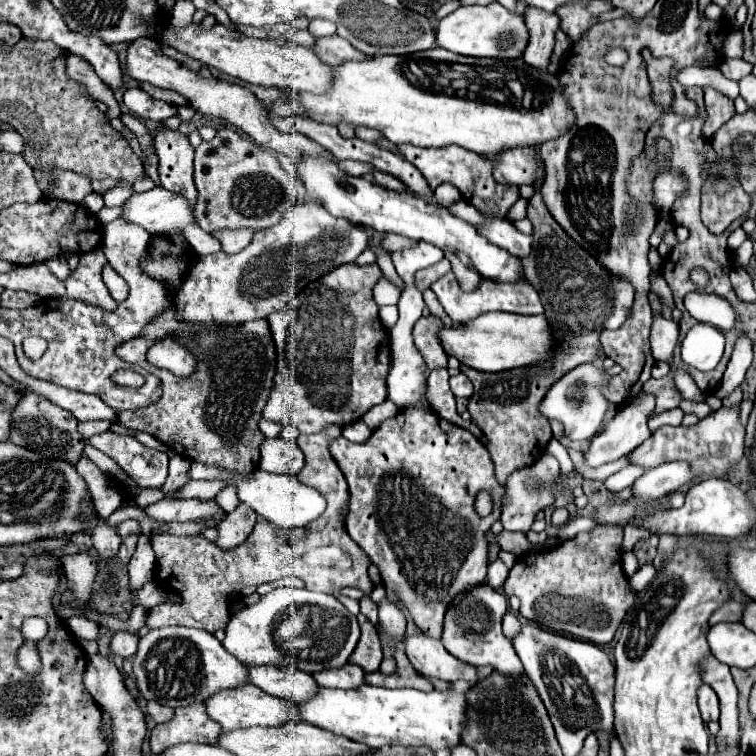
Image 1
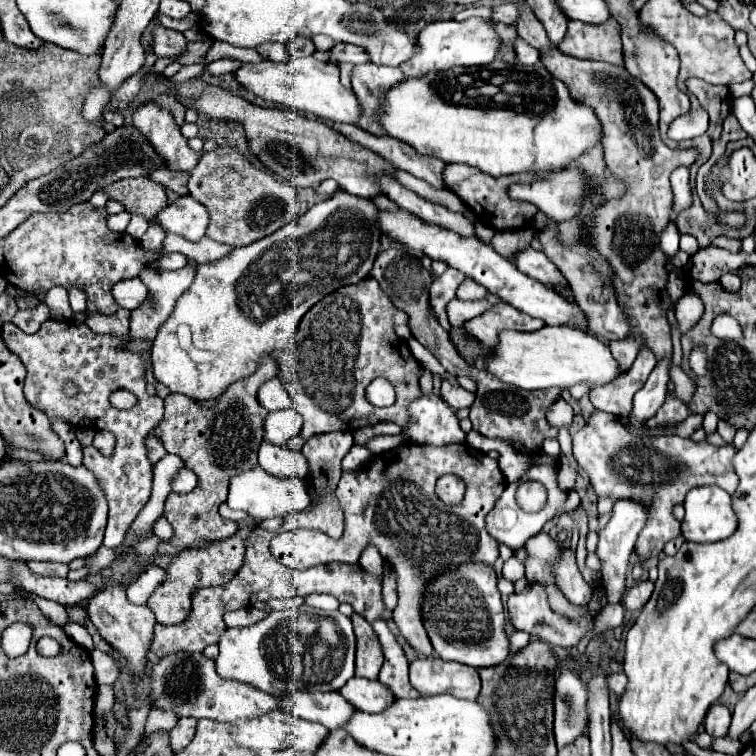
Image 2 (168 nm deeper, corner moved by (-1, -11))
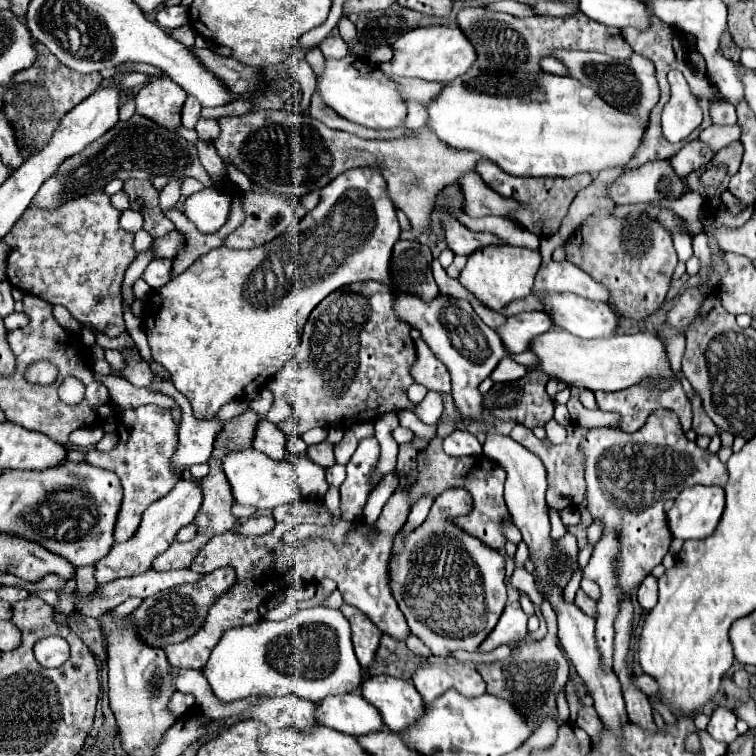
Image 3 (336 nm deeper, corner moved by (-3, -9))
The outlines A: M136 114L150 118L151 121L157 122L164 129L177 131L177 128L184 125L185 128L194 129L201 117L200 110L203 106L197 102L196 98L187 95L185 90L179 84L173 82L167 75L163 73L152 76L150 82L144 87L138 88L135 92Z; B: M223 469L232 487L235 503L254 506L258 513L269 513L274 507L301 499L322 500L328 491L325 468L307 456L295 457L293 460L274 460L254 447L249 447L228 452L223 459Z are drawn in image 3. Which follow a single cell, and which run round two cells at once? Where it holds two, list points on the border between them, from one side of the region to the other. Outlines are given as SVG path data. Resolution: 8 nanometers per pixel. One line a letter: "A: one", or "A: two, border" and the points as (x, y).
A: two, border (187, 95), (181, 105), (181, 124)
B: two, border (293, 460), (292, 465), (296, 472), (296, 481), (303, 498)

